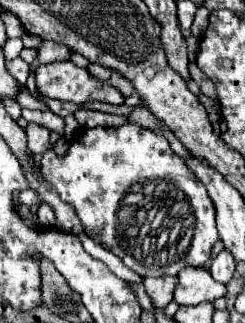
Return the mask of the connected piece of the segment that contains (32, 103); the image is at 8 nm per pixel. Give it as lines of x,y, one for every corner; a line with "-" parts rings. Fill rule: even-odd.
21,89
21,93
17,95
17,103
23,109
37,109
37,111
49,111
49,105
45,105
45,101
35,99
27,89

